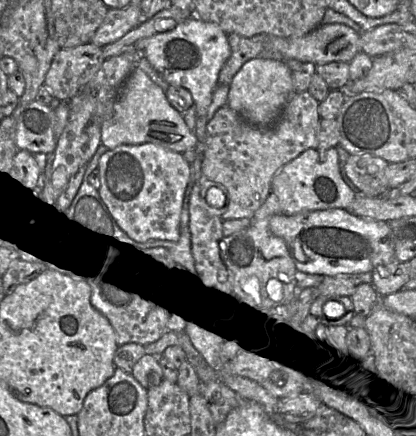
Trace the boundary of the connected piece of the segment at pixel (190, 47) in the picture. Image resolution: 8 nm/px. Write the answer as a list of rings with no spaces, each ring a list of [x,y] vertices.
[[[190,17],[173,30],[146,40],[143,56],[169,86],[188,90],[193,98],[197,116],[208,113],[219,72],[231,55],[227,34],[216,24]]]

